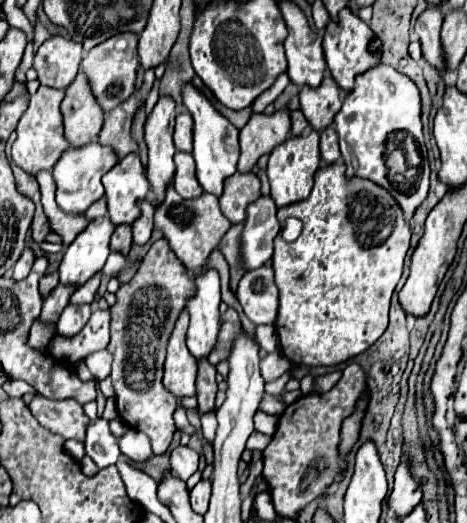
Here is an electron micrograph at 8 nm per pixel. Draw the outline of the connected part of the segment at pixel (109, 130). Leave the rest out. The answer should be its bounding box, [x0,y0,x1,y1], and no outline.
[99,70,155,158]

